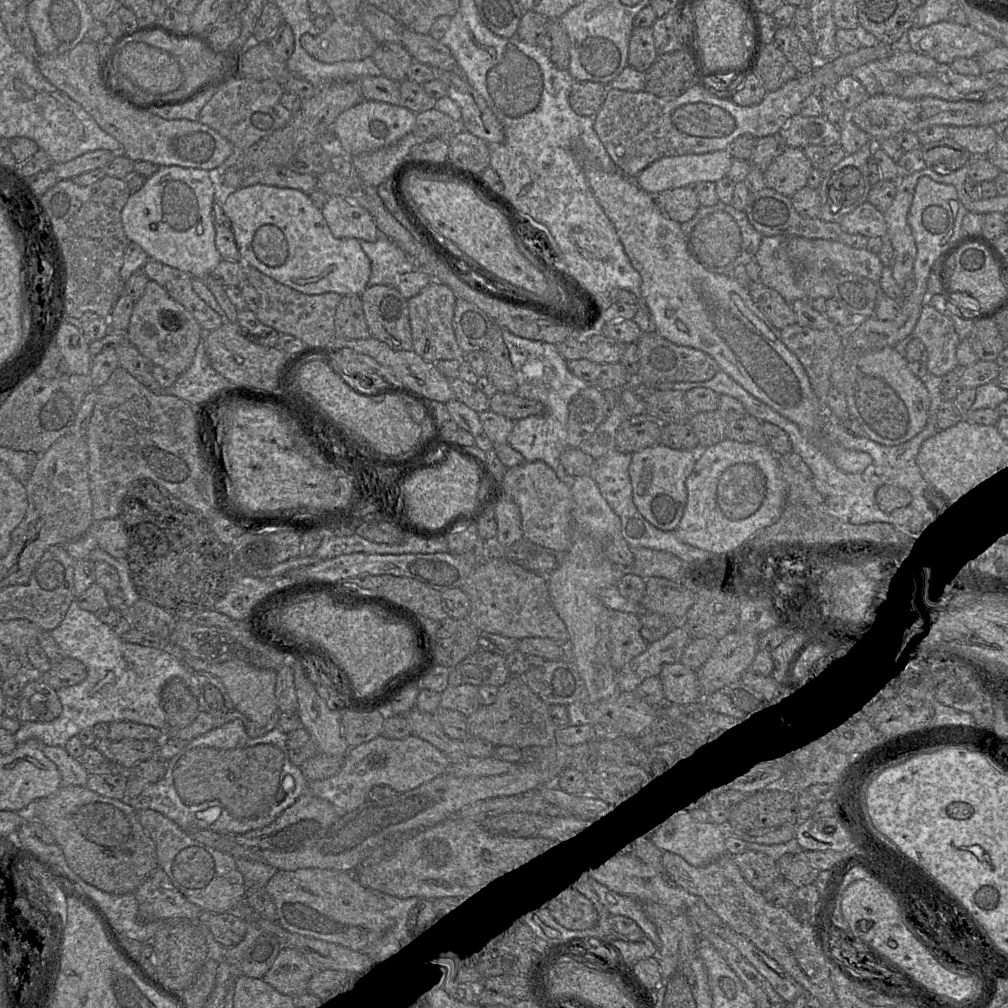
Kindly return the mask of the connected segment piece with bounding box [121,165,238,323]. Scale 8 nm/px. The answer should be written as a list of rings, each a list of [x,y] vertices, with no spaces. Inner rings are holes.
[[[176,165],[160,166],[154,174],[144,180],[137,192],[129,195],[121,210],[121,222],[128,240],[140,245],[148,258],[188,273],[193,278],[201,279],[223,310],[224,322],[237,323],[238,310],[227,297],[225,287],[211,277],[211,272],[222,260],[215,247],[215,228],[211,221],[212,205],[218,196],[219,190],[213,172]]]

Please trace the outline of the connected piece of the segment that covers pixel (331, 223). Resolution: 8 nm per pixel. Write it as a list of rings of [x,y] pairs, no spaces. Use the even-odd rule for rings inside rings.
[[[328,196],[321,212],[335,238],[356,238],[375,242],[383,236],[365,208],[343,197]]]

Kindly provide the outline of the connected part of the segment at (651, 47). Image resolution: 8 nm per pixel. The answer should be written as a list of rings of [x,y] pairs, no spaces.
[[[652,26],[634,27],[629,42],[628,65],[645,72],[657,56]]]

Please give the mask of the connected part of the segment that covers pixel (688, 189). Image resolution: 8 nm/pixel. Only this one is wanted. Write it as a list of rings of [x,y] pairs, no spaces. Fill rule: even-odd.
[[[695,185],[668,189],[653,196],[660,211],[680,224],[692,219],[700,207]]]

